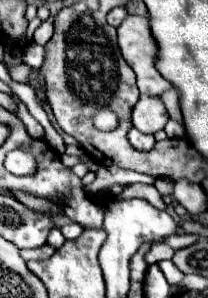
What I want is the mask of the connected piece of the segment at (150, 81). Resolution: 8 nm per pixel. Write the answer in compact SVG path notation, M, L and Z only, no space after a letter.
M128 16L118 28L118 46L124 60L138 78L138 90L148 96L162 96L172 84L158 72L158 44L150 32L148 18Z

